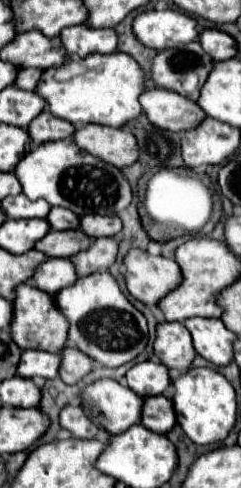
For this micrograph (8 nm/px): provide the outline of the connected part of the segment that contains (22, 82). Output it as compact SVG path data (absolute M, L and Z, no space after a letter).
M20 69L20 71L18 71L18 77L16 77L16 85L18 85L20 89L34 91L36 85L38 85L40 75L42 75L42 71L38 71L38 69Z

